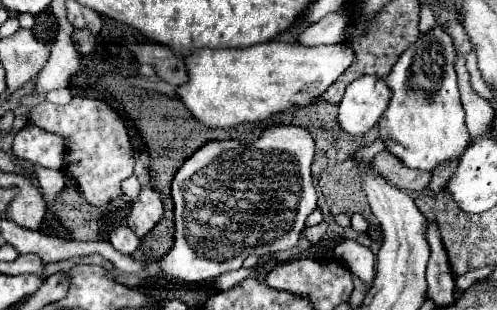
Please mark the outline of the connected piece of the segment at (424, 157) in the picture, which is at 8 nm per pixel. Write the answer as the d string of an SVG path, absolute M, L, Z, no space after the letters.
M436 25L430 33L420 35L420 39L400 55L390 75L384 79L390 89L390 103L378 121L380 139L384 141L386 151L410 169L434 173L434 169L444 161L458 159L470 143L454 59L452 37Z

